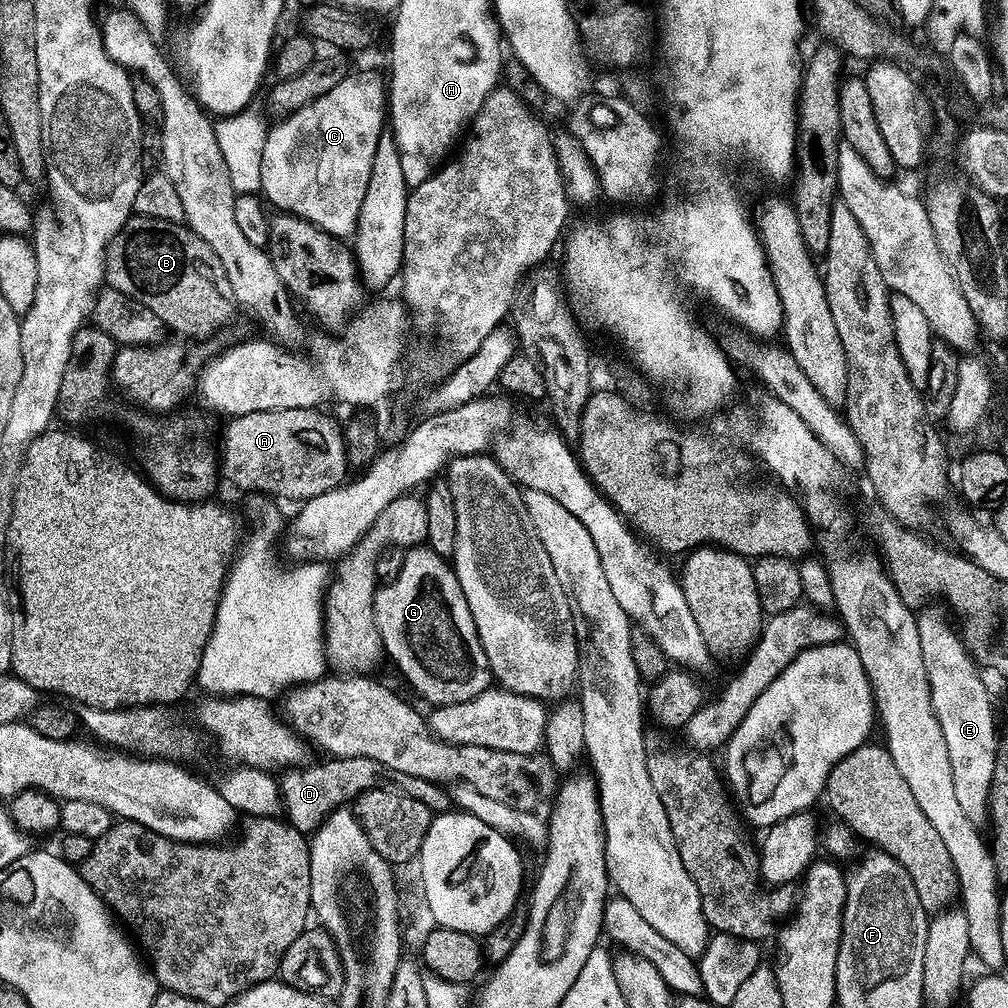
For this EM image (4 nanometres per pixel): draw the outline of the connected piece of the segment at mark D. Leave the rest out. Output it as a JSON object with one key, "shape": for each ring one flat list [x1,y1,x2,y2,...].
{"shape":[[333,757,320,764,310,764,287,769,279,779,281,803,291,827,299,832,311,834,319,828,321,822,329,813,355,801,367,789,394,787,397,791,406,793,408,797,416,798,434,814,447,812,451,809,449,793,437,781,415,778,412,774,390,770,372,758,340,758]]}

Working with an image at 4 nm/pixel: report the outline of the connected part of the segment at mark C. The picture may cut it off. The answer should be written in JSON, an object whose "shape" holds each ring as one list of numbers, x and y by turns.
{"shape":[[360,72,357,76,337,79,316,99,302,107,289,111,285,120,267,129,262,150,262,185,272,200,285,204,285,209,324,229,333,238,352,238,356,233,359,207,370,180,374,152,379,135,386,128,386,84,372,72]]}

